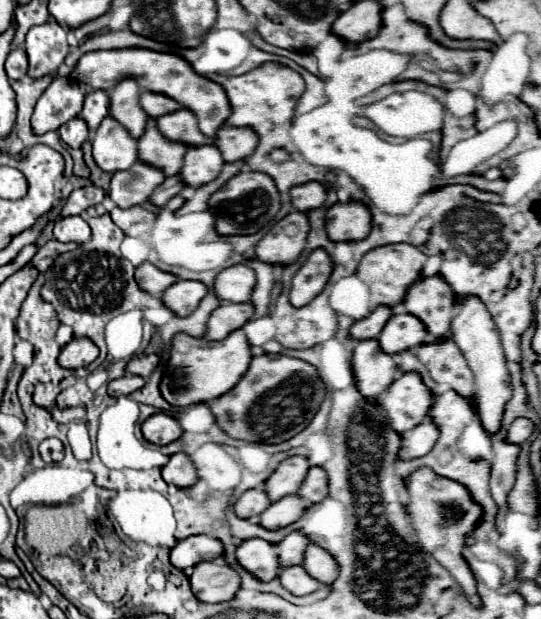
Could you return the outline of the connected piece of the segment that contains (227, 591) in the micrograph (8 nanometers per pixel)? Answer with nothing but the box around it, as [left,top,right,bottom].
[190,557,240,603]

